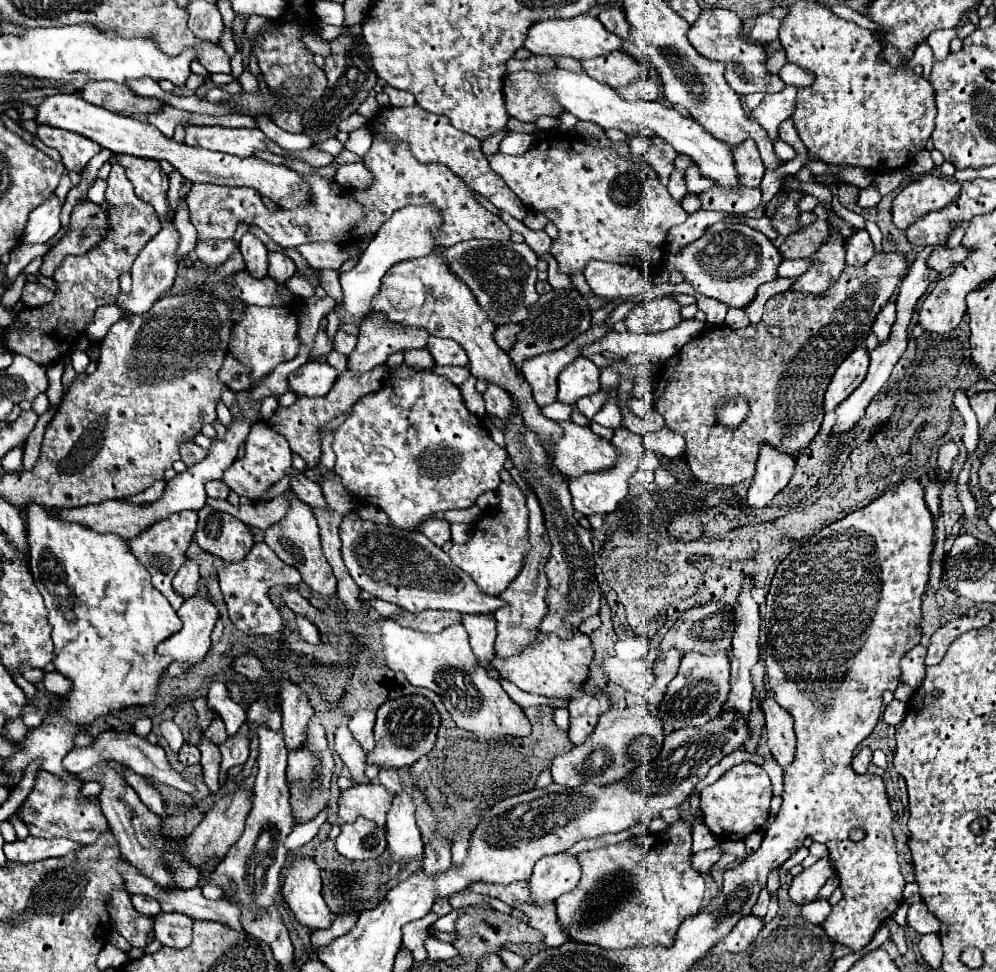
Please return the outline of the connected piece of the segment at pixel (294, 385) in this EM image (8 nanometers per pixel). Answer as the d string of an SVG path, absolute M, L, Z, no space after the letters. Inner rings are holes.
M308 361L288 375L288 383L292 391L298 391L298 395L318 397L332 389L336 377L338 371L328 361Z

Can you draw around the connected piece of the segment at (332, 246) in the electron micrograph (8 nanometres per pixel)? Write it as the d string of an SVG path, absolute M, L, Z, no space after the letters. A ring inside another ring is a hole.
M304 243L304 245L298 245L296 249L304 259L306 263L312 267L312 269L340 269L340 265L346 261L344 253L348 251L348 245L346 249L342 245L336 245L336 243Z

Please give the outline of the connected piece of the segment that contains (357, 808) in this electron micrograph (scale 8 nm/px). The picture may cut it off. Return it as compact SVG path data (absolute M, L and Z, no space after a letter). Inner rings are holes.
M362 783L344 789L338 799L338 815L342 821L366 817L378 827L386 827L386 813L392 803L392 793L380 783Z

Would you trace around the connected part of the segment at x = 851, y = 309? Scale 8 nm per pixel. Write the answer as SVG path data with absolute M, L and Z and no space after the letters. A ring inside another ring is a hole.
M876 253L862 267L846 265L846 271L842 271L838 283L826 291L826 295L814 297L794 291L774 295L766 301L760 323L750 323L738 331L732 331L728 325L710 327L686 343L670 363L662 365L656 375L654 389L656 409L666 419L666 427L686 439L686 461L694 477L714 485L736 485L752 479L762 443L774 443L774 447L780 451L798 455L822 425L822 395L830 383L830 377L870 333L880 307L888 303L896 285L908 271L910 261L904 257L904 253ZM734 395L742 395L750 403L750 415L742 427L738 427L738 431L718 427L714 419L714 407L722 399L732 399Z

